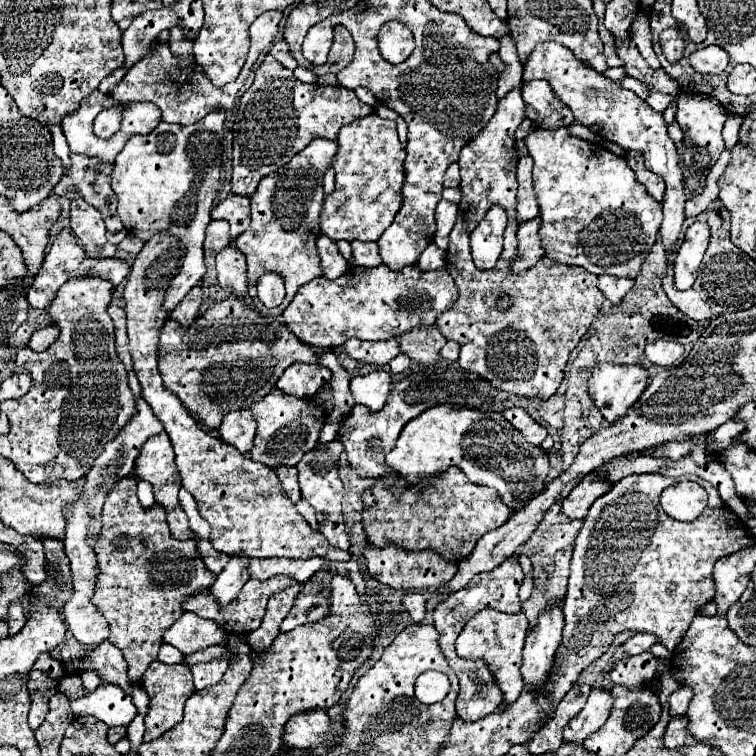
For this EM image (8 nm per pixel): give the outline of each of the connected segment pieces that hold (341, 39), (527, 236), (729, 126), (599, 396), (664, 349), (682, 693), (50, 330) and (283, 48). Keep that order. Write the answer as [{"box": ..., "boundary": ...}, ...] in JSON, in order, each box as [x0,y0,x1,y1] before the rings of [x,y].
[{"box":[319,25,355,75],"boundary":[[[337,25],[335,27],[335,41],[329,51],[329,61],[319,67],[319,75],[329,73],[329,71],[339,73],[343,67],[347,67],[351,63],[353,53],[355,53],[355,45],[353,45],[351,33],[343,25]]]},{"box":[513,217,545,273],"boundary":[[[535,217],[531,221],[525,221],[519,225],[517,239],[519,239],[519,259],[513,261],[513,273],[523,273],[527,271],[537,259],[545,255],[539,239],[539,227],[541,227],[541,217]]]},{"box":[723,115,743,149],"boundary":[[[731,115],[723,127],[723,139],[725,139],[725,145],[727,149],[733,149],[735,143],[739,141],[739,127],[741,127],[741,121],[743,117],[739,115]]]},{"box":[587,363,647,423],"boundary":[[[597,363],[591,371],[587,389],[603,417],[615,423],[639,399],[647,381],[647,369],[641,365]]]},{"box":[645,341,683,367],"boundary":[[[657,341],[645,347],[645,357],[653,365],[661,365],[661,367],[673,365],[681,355],[683,355],[683,347],[673,341]]]},{"box":[669,685,693,717],"boundary":[[[683,685],[679,691],[675,691],[671,697],[669,697],[669,707],[671,707],[671,715],[677,717],[681,713],[687,713],[687,707],[689,707],[689,701],[693,697],[693,691],[691,687]]]},{"box":[27,325,59,351],"boundary":[[[45,325],[45,327],[41,327],[41,329],[37,329],[33,333],[33,337],[27,343],[27,347],[33,349],[33,351],[45,351],[45,349],[49,349],[51,343],[55,343],[57,337],[59,337],[57,325]]]},{"box":[269,41,297,71],"boundary":[[[285,41],[273,43],[271,49],[269,49],[269,53],[271,53],[283,67],[287,67],[287,69],[291,69],[291,71],[297,67],[297,61],[295,61],[295,57],[289,53],[289,45],[287,45]]]}]

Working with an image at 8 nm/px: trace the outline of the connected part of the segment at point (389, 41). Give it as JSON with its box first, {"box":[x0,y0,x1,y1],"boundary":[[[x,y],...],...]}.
{"box":[378,21,415,63],"boundary":[[[390,21],[380,29],[378,47],[389,63],[401,63],[414,50],[415,42],[411,31],[405,25]]]}

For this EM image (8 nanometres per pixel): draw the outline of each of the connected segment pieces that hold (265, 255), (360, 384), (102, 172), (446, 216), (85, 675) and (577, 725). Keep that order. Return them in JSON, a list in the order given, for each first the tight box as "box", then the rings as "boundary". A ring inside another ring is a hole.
[{"box":[235,139,337,315],"boundary":[[[315,139],[309,147],[297,153],[281,171],[275,171],[261,179],[255,195],[251,197],[251,225],[243,235],[237,237],[235,245],[247,257],[247,277],[249,277],[249,297],[261,315],[281,315],[285,307],[293,301],[297,289],[315,277],[323,275],[321,259],[317,253],[319,213],[323,207],[323,173],[333,165],[337,153],[337,143],[327,139]],[[263,273],[277,273],[285,281],[287,297],[275,309],[267,309],[257,299],[257,281]]]},{"box":[351,371,391,411],"boundary":[[[373,371],[369,375],[351,377],[351,393],[355,403],[367,405],[371,411],[379,411],[391,389],[391,375],[385,371]]]},{"box":[53,153,127,245],"boundary":[[[73,153],[69,159],[71,159],[69,173],[65,173],[61,177],[61,181],[55,185],[53,193],[57,193],[59,197],[67,197],[67,199],[83,199],[89,205],[93,205],[101,213],[101,217],[107,225],[107,241],[113,245],[119,245],[127,237],[127,229],[123,227],[123,223],[117,215],[117,195],[111,189],[111,169],[113,169],[111,163],[103,163],[95,157],[87,157],[87,155],[79,155],[79,153]]]},{"box":[433,201,455,251],"boundary":[[[441,201],[437,205],[437,211],[435,211],[435,221],[437,221],[437,231],[435,231],[433,241],[441,251],[445,251],[447,241],[449,241],[449,233],[451,233],[453,223],[455,223],[455,203]]]},{"box":[79,669,101,693],"boundary":[[[83,669],[83,671],[79,673],[79,677],[83,679],[83,685],[85,685],[87,693],[93,693],[93,691],[101,685],[101,679],[99,679],[99,675],[97,675],[93,669]]]},{"box":[565,687,613,743],"boundary":[[[593,687],[587,697],[585,709],[577,717],[573,717],[571,723],[565,727],[565,741],[583,743],[593,731],[597,731],[605,723],[611,709],[613,709],[611,691]]]}]

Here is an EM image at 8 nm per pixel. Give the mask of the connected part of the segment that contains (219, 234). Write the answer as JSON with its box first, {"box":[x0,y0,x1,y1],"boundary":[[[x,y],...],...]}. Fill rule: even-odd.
{"box":[205,221,231,251],"boundary":[[[211,221],[207,227],[207,237],[205,237],[205,251],[221,251],[231,243],[229,239],[229,223],[225,221]]]}

